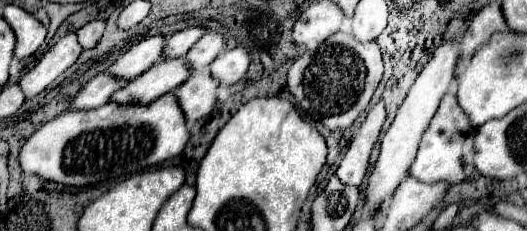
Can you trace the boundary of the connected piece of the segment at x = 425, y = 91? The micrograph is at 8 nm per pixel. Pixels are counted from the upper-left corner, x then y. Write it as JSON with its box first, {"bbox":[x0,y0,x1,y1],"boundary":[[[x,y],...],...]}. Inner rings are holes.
{"bbox":[367,41,459,213],"boundary":[[[445,41],[441,43],[429,57],[427,65],[423,65],[419,77],[415,79],[413,87],[409,89],[403,105],[399,107],[391,127],[385,131],[383,139],[381,139],[381,151],[379,151],[379,159],[369,175],[369,185],[367,185],[367,209],[371,213],[377,213],[379,209],[383,209],[387,205],[387,201],[393,197],[395,189],[399,187],[399,183],[403,181],[405,173],[409,171],[409,167],[413,165],[417,147],[419,147],[419,139],[425,131],[425,127],[429,125],[429,119],[435,115],[441,97],[449,91],[451,83],[455,81],[455,69],[457,69],[457,61],[459,61],[459,45],[457,41]]]}

